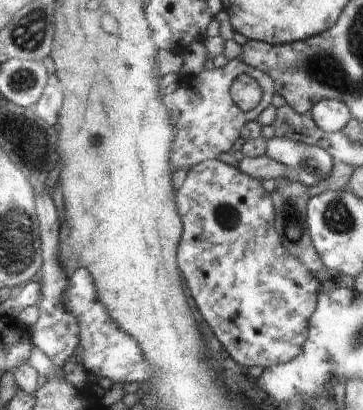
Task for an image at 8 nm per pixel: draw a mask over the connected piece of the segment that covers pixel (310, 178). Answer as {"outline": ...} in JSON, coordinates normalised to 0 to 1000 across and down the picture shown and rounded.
{"outline":[[[760,334],[733,344],[733,356],[733,378],[813,420],[815,437],[846,456],[906,432],[923,400],[909,376],[879,356]]]}

